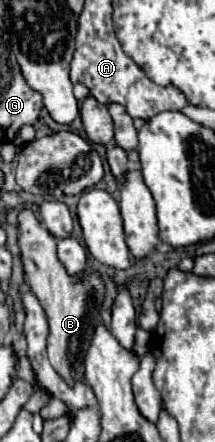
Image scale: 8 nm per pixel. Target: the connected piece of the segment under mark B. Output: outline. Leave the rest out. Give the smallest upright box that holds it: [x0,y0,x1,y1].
[18,208,104,386]

